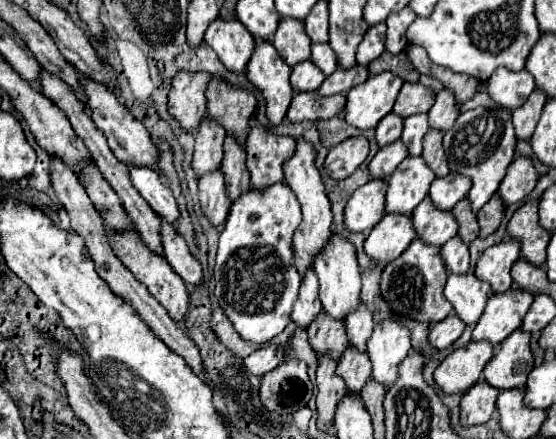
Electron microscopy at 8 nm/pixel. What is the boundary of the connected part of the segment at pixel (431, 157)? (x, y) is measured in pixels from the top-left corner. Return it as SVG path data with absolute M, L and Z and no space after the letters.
M428 130L428 134L424 136L424 158L428 162L428 166L434 170L436 176L444 176L450 172L448 168L448 160L442 148L442 130Z

